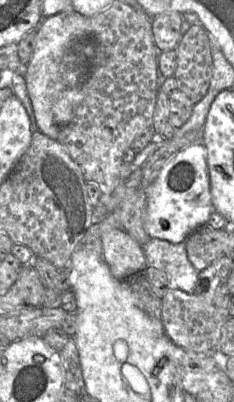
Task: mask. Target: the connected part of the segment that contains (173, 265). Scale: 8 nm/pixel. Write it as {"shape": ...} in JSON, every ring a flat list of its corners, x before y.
{"shape":[[149,238,141,246,147,265,167,273,170,289,180,289,188,294,195,294,199,270,188,259,185,242,171,243]]}

